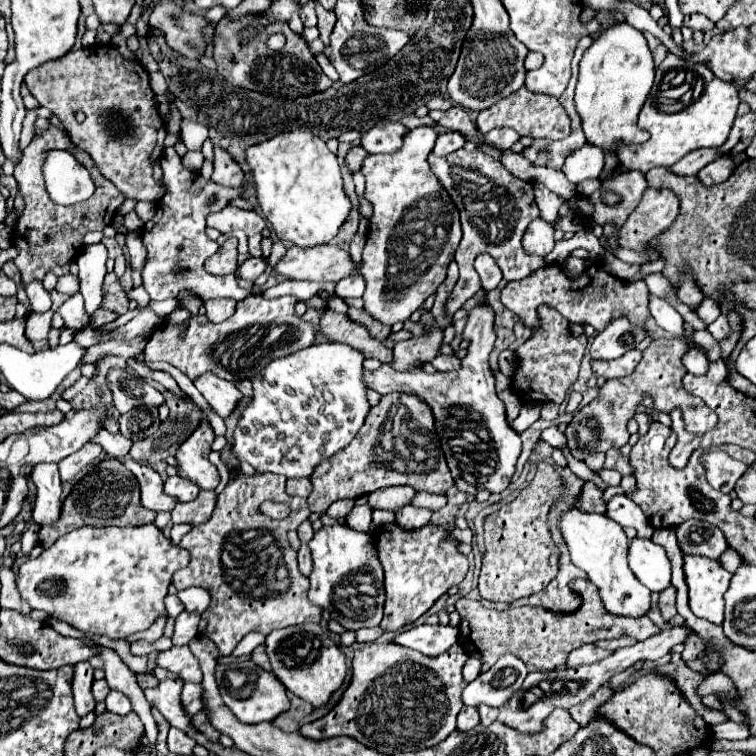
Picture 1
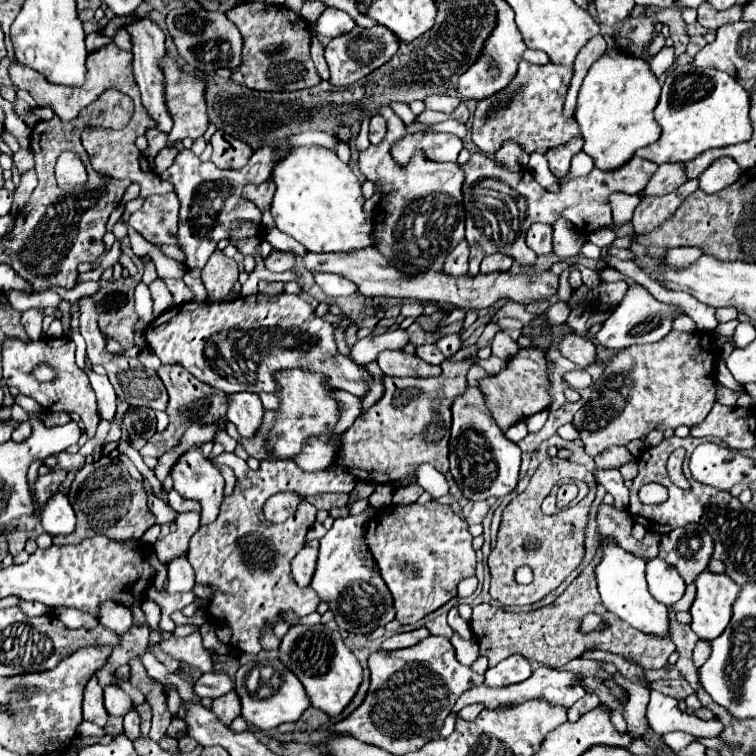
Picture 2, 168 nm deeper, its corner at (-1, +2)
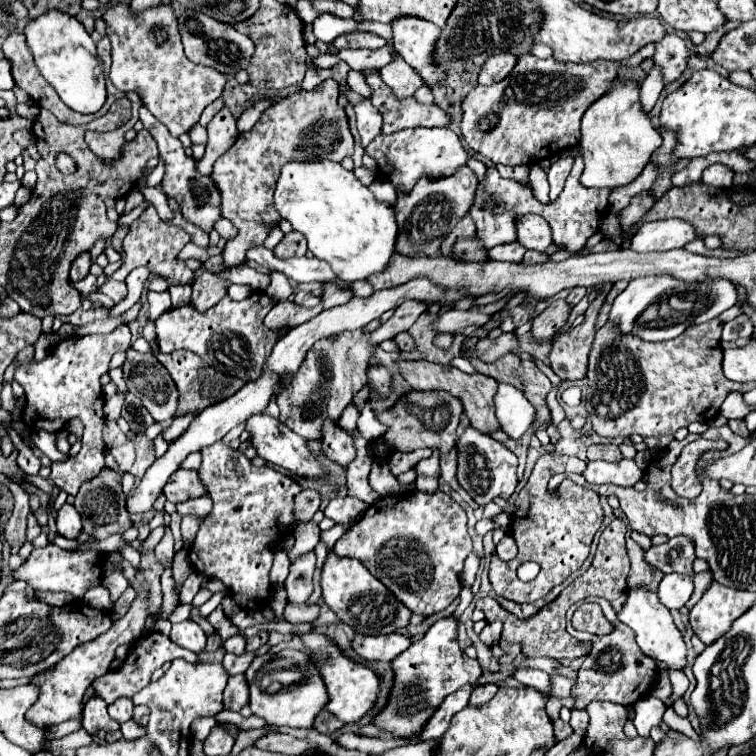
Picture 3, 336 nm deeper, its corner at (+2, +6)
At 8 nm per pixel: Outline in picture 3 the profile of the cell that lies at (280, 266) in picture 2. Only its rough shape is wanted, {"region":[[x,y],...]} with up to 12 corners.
{"region":[[291,231],[273,251],[281,259],[307,253],[307,241]]}

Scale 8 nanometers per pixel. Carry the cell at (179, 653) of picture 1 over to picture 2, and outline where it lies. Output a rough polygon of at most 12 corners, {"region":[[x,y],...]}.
{"region":[[198,631],[170,637],[160,649],[208,673],[214,669]]}

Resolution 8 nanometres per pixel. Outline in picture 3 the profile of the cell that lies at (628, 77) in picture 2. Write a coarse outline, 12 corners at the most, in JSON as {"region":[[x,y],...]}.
{"region":[[617,79],[581,119],[581,185],[635,181],[661,147],[639,85]]}

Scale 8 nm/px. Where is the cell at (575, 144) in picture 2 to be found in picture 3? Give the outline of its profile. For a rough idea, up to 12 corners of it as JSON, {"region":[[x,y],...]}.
{"region":[[561,157],[547,177],[555,201],[571,171],[573,159]]}

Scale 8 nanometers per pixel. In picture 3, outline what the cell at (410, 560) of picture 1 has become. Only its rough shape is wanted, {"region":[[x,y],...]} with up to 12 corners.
{"region":[[443,491],[369,505],[335,543],[413,613],[461,591],[465,509]]}

